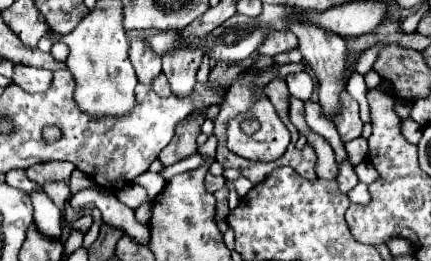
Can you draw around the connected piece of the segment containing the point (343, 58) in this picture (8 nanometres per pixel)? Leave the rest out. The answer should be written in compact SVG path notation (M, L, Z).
M291 23L289 27L297 35L297 39L299 39L299 51L303 55L307 67L317 77L321 111L323 111L323 115L329 121L333 121L339 115L339 111L341 111L341 93L345 91L345 85L347 85L347 75L345 75L347 67L349 67L349 61L347 61L347 55L349 55L347 41L343 37L337 37L335 33L327 33L327 31L319 29L319 27L313 27L313 25Z

